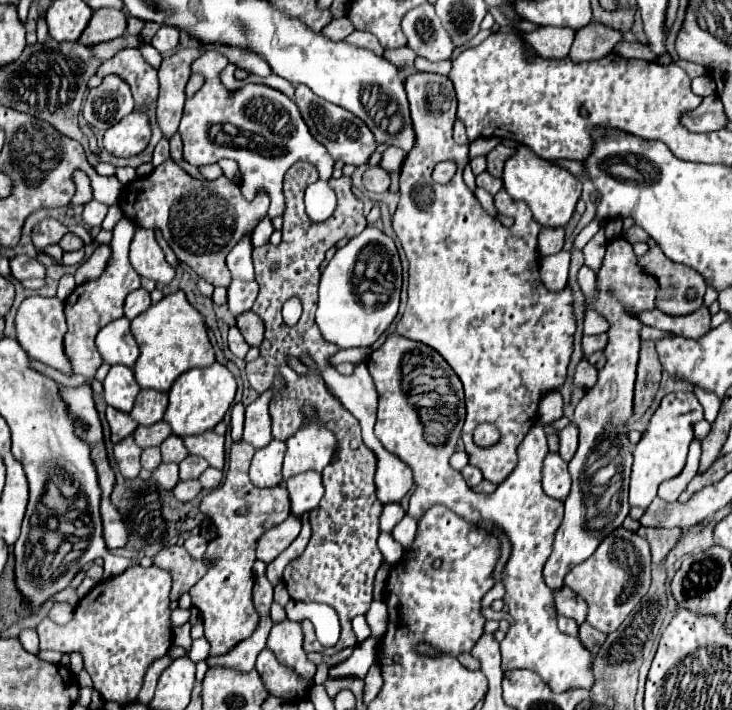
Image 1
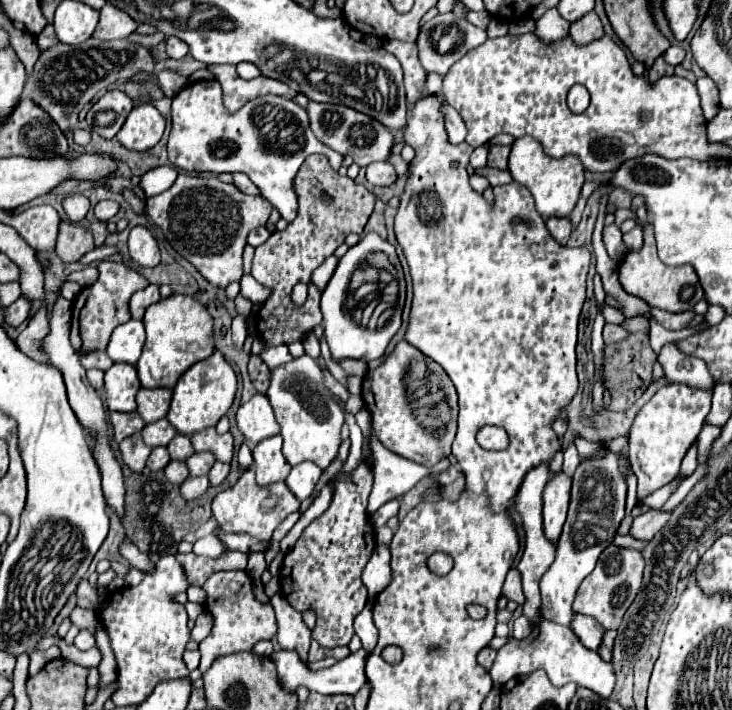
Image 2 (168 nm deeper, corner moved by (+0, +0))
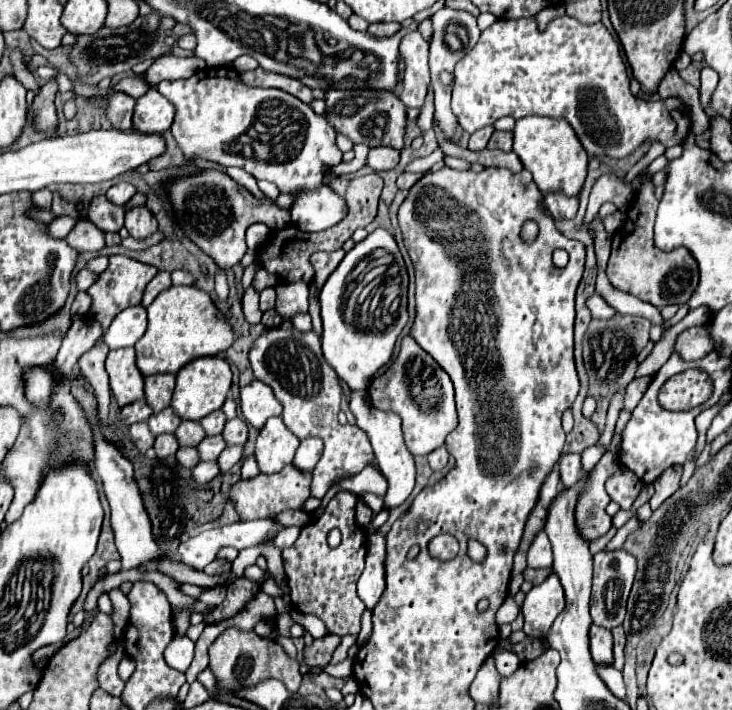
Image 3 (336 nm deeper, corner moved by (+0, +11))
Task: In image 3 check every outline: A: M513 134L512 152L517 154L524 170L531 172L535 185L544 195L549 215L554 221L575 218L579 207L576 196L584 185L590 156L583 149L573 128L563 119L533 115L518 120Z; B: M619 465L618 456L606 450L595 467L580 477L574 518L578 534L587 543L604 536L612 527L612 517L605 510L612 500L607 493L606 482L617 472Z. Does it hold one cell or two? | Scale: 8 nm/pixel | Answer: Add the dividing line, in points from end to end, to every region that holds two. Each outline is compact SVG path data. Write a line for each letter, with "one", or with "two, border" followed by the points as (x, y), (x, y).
A: two, border (544, 195), (551, 191), (562, 191), (567, 195), (575, 197)
B: one

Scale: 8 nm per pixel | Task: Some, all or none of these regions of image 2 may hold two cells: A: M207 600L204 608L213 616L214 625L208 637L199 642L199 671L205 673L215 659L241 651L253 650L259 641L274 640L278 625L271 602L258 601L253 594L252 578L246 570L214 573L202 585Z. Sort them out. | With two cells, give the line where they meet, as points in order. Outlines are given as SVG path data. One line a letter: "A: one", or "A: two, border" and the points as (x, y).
A: one

